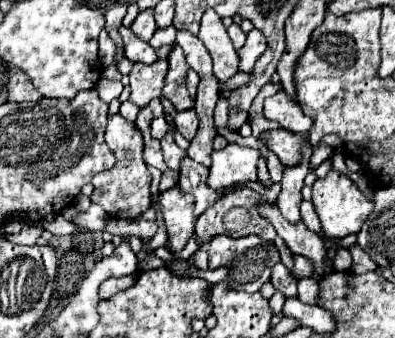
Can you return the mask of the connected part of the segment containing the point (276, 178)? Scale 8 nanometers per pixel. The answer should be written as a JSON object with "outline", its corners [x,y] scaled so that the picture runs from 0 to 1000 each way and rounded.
{"outline":[[[678,447],[673,476],[678,476],[678,506],[684,506],[684,518],[689,518],[689,536],[694,536],[694,541],[709,541],[709,530],[714,530],[714,506],[719,506],[709,470],[704,470],[689,447]]]}

